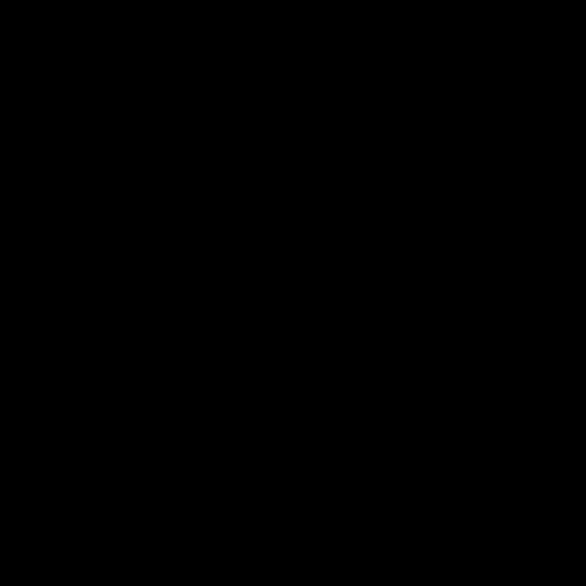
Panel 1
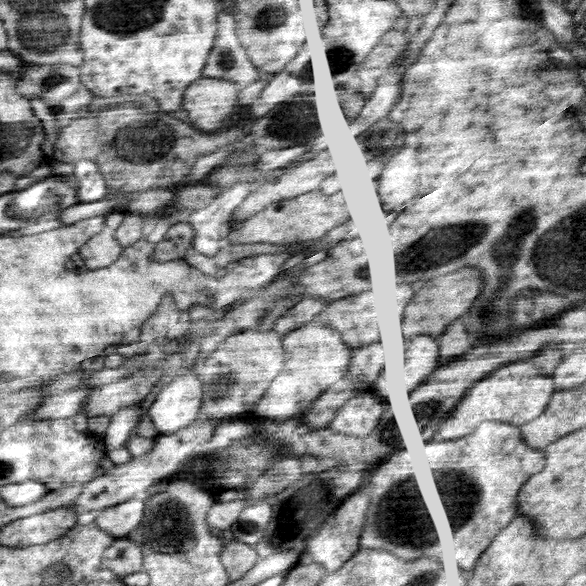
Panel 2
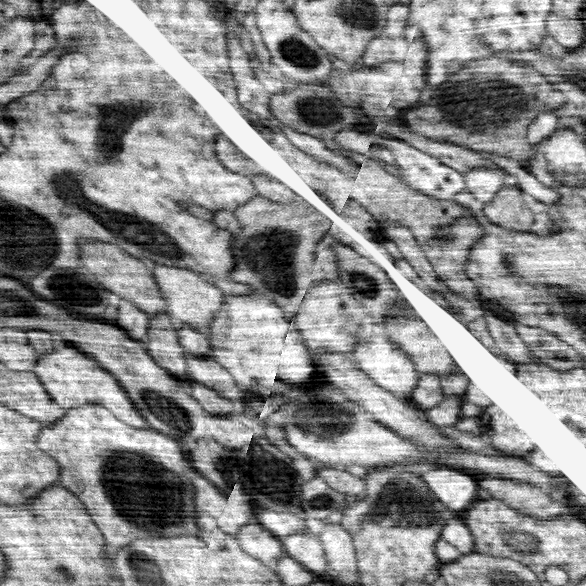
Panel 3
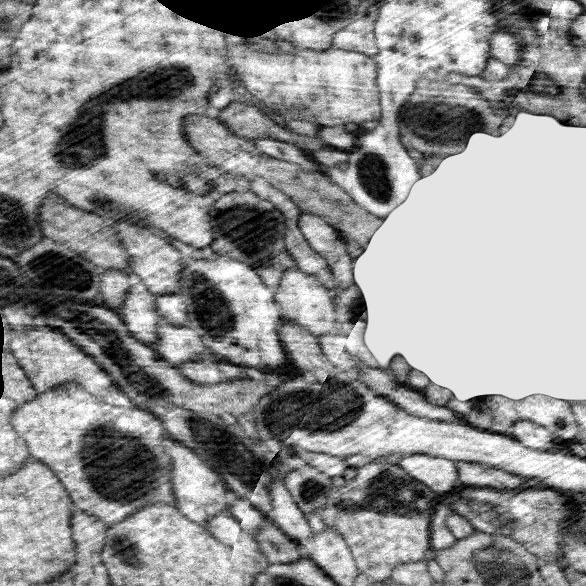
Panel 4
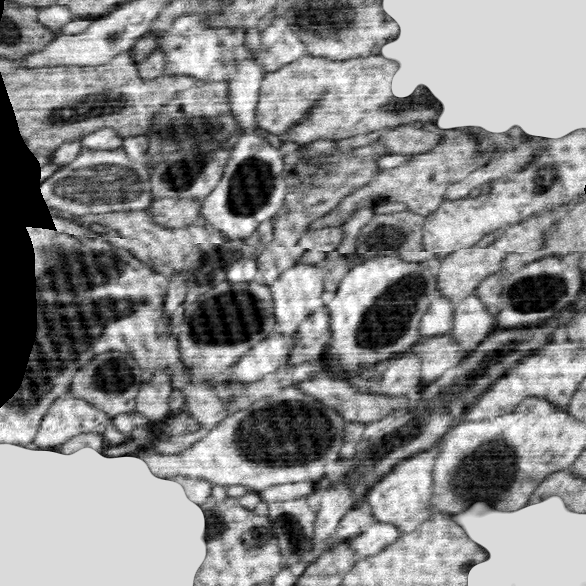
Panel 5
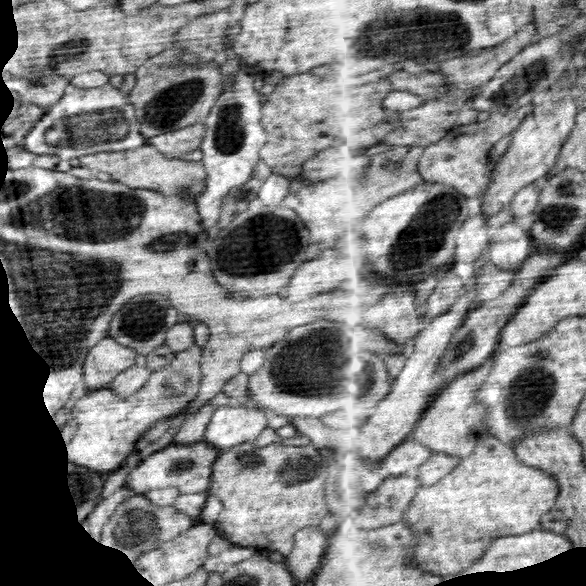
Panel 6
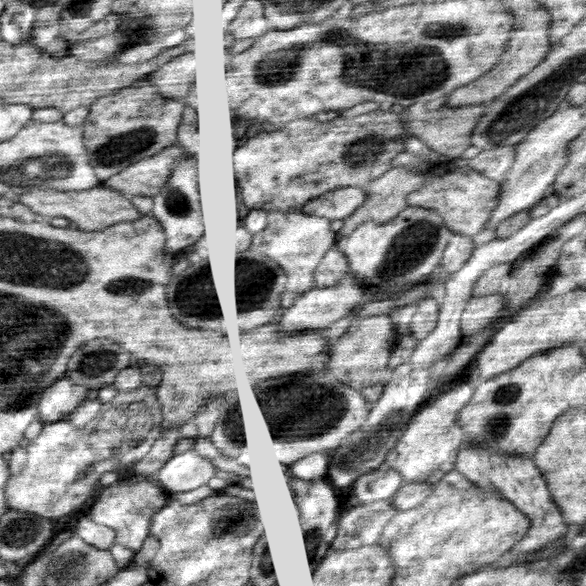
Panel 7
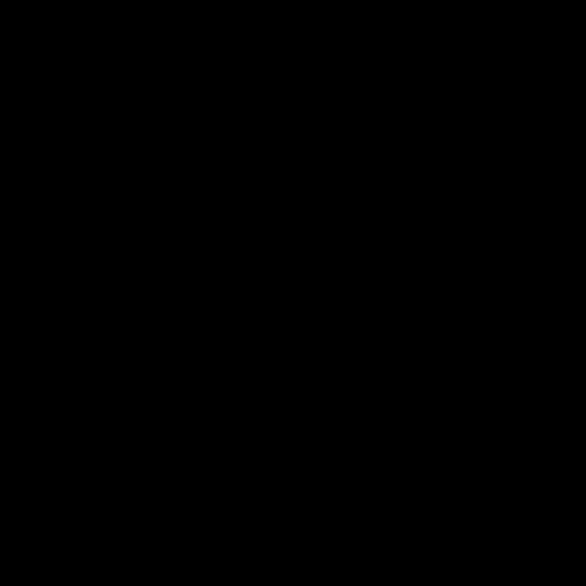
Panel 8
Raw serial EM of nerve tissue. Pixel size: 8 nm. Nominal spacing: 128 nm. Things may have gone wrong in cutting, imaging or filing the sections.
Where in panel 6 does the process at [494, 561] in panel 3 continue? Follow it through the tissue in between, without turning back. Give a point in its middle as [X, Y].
[137, 526]

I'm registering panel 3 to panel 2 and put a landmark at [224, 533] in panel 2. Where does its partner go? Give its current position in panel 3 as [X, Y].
[352, 502]

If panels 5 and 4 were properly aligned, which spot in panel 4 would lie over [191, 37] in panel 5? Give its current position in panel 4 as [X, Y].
[444, 28]

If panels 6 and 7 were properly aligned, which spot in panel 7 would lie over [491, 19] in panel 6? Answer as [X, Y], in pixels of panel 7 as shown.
[476, 56]

